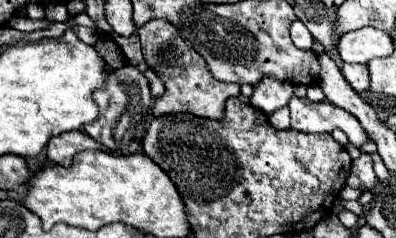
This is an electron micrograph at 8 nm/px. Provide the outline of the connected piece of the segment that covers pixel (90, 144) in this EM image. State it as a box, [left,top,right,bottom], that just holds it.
[48,131,102,165]

